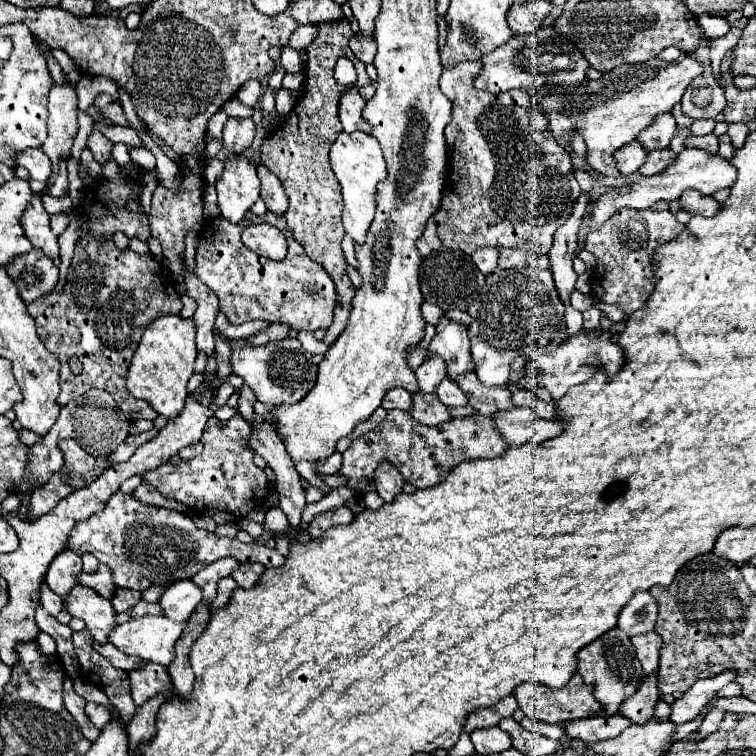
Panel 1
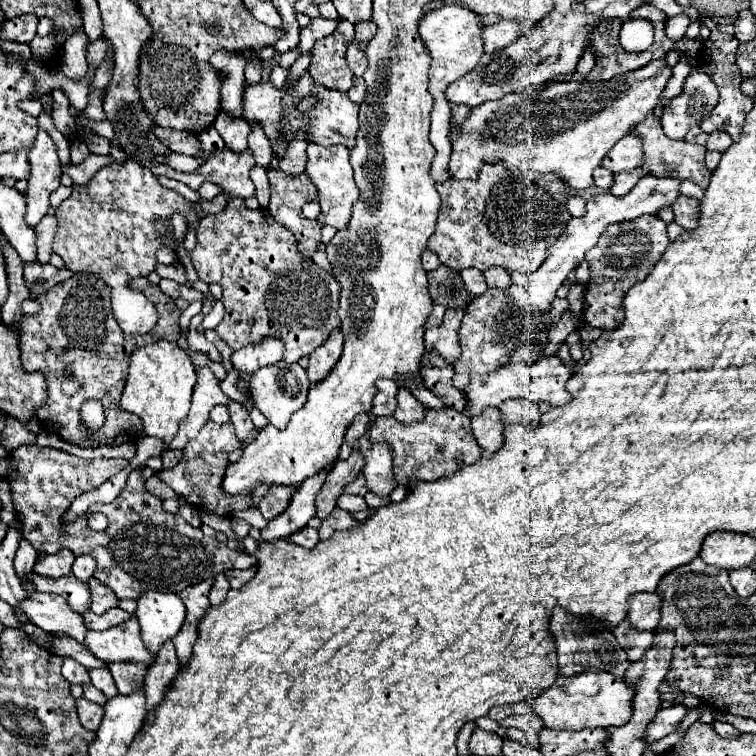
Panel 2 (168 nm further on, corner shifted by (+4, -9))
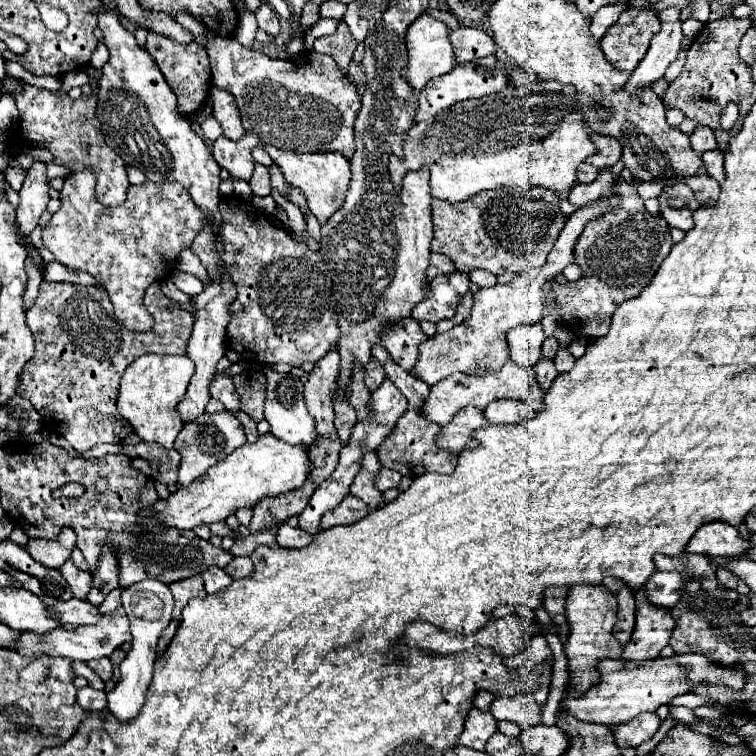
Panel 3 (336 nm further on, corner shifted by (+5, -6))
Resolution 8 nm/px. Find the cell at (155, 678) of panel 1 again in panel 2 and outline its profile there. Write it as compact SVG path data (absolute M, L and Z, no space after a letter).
M120 661L120 663L112 663L108 665L108 669L112 671L112 677L116 681L116 687L122 695L132 693L146 677L148 667L144 663L134 663L134 661Z

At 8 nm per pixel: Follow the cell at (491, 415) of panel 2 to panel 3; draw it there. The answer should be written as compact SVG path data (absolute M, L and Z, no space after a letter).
M467 406L447 426L443 426L443 430L437 436L437 446L453 454L459 454L463 448L475 448L479 440L473 438L473 432L477 428L483 428L485 424L487 424L485 412L479 412L477 408Z

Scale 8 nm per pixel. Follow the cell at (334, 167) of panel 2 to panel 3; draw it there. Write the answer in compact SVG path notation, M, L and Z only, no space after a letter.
M265 146L269 156L277 166L281 166L283 176L289 184L303 190L307 204L313 212L313 216L319 220L319 224L325 224L333 212L337 212L343 206L345 192L349 186L351 170L349 160L341 152L319 152L319 154L301 154L301 152L289 152L275 146Z

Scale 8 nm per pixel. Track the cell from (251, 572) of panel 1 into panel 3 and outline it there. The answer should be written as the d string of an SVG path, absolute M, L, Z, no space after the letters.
M233 558L229 562L229 566L225 568L225 572L231 576L231 578L247 578L251 576L255 570L251 558Z

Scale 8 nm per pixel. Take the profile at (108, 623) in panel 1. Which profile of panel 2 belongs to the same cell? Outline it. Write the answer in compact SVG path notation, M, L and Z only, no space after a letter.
M28 593L24 601L20 601L20 611L28 617L28 621L50 635L66 633L76 641L84 639L86 627L80 621L80 613L68 609L68 603L60 599L60 595L48 593Z

